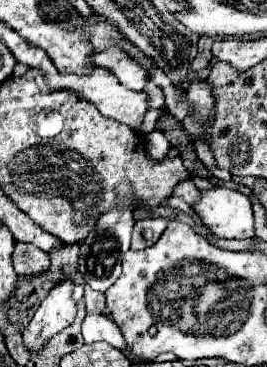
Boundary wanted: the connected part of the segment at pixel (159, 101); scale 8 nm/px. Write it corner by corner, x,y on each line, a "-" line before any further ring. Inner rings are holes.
151,81
151,83
147,83
145,91
151,93
151,107
153,107
153,109
165,107
165,95
163,95
163,89
161,89
159,85
155,85
155,83

